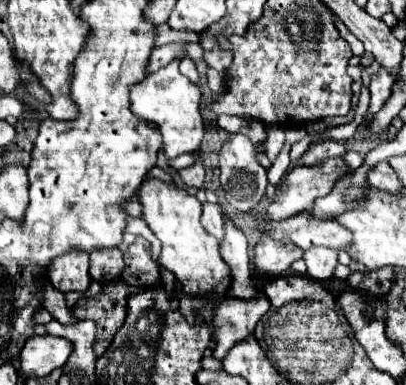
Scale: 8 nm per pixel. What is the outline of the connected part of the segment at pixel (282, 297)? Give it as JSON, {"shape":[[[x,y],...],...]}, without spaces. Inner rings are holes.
{"shape":[[[285,273],[279,275],[275,279],[271,279],[265,287],[263,287],[271,309],[267,313],[267,317],[271,317],[271,313],[275,313],[279,307],[283,307],[285,303],[291,301],[321,301],[327,307],[335,309],[339,307],[337,301],[333,297],[329,297],[329,291],[325,291],[321,287],[319,281],[313,281],[309,275],[295,275],[295,273]]]}

